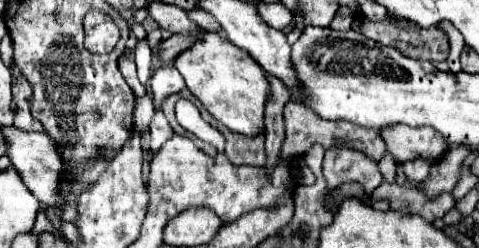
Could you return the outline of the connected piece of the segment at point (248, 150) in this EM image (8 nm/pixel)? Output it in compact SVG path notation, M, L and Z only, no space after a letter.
M212 122L216 130L220 130L226 138L224 154L234 164L250 164L250 166L264 166L266 164L266 150L264 150L264 134L256 136L242 136L236 132L230 132L220 122Z

